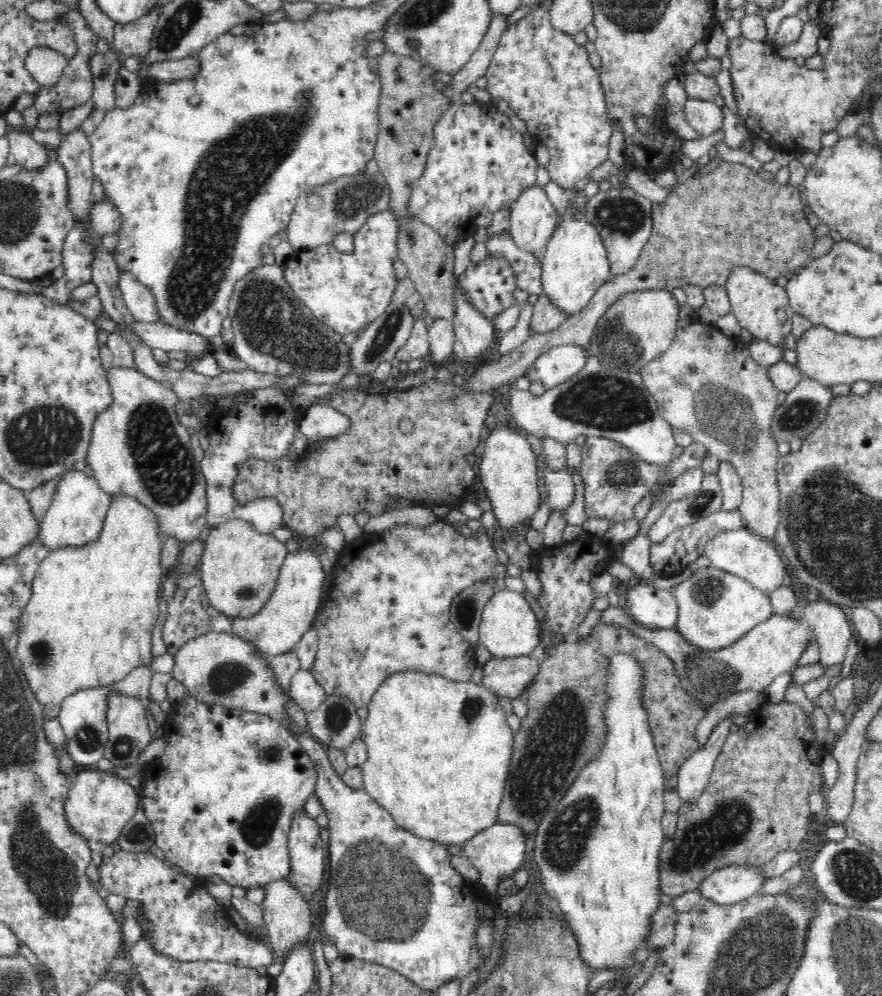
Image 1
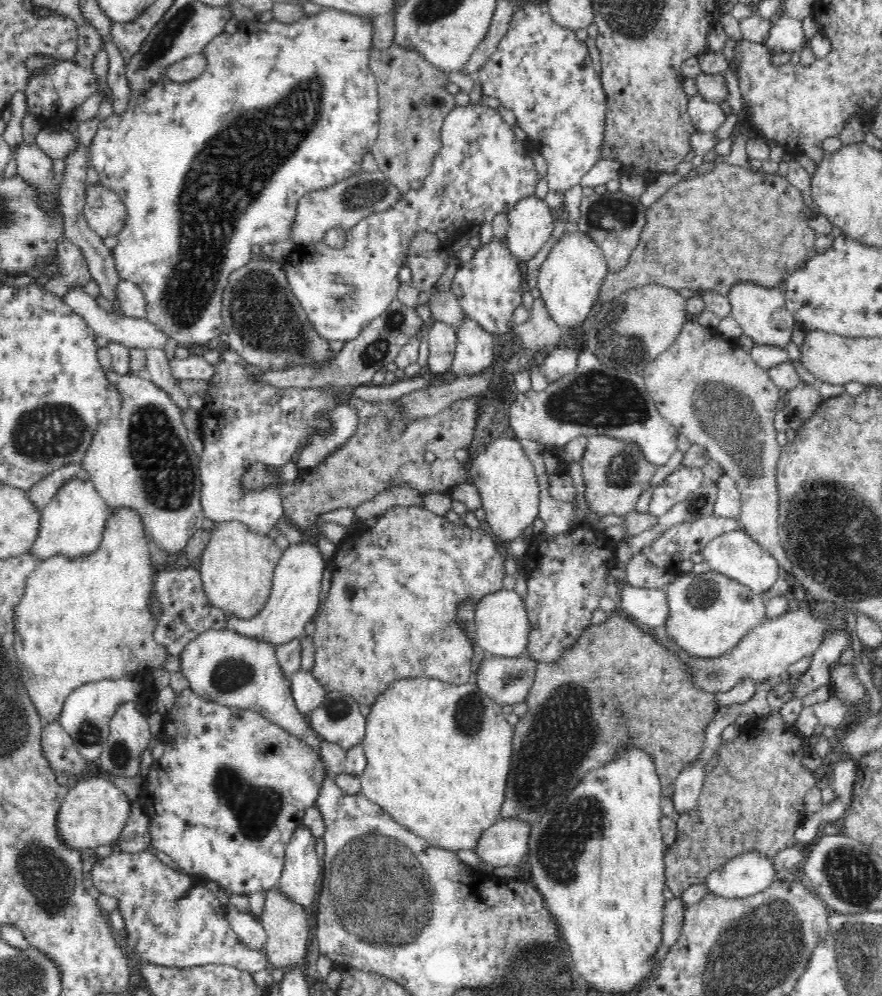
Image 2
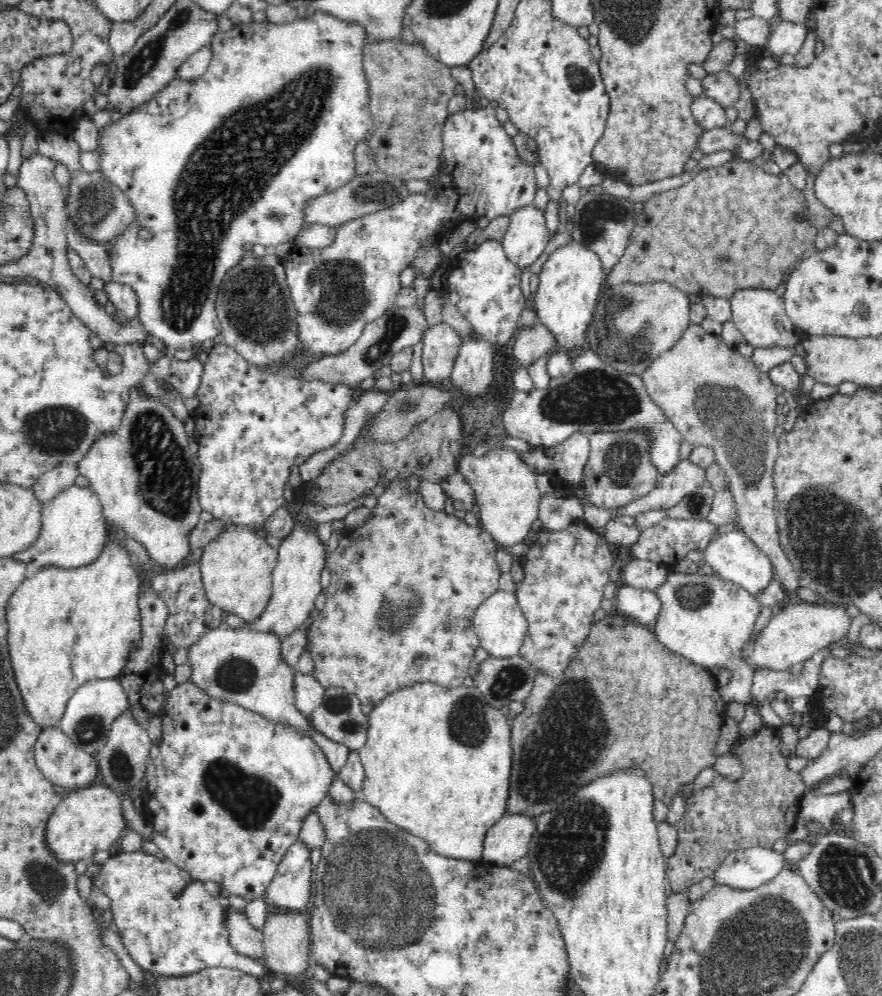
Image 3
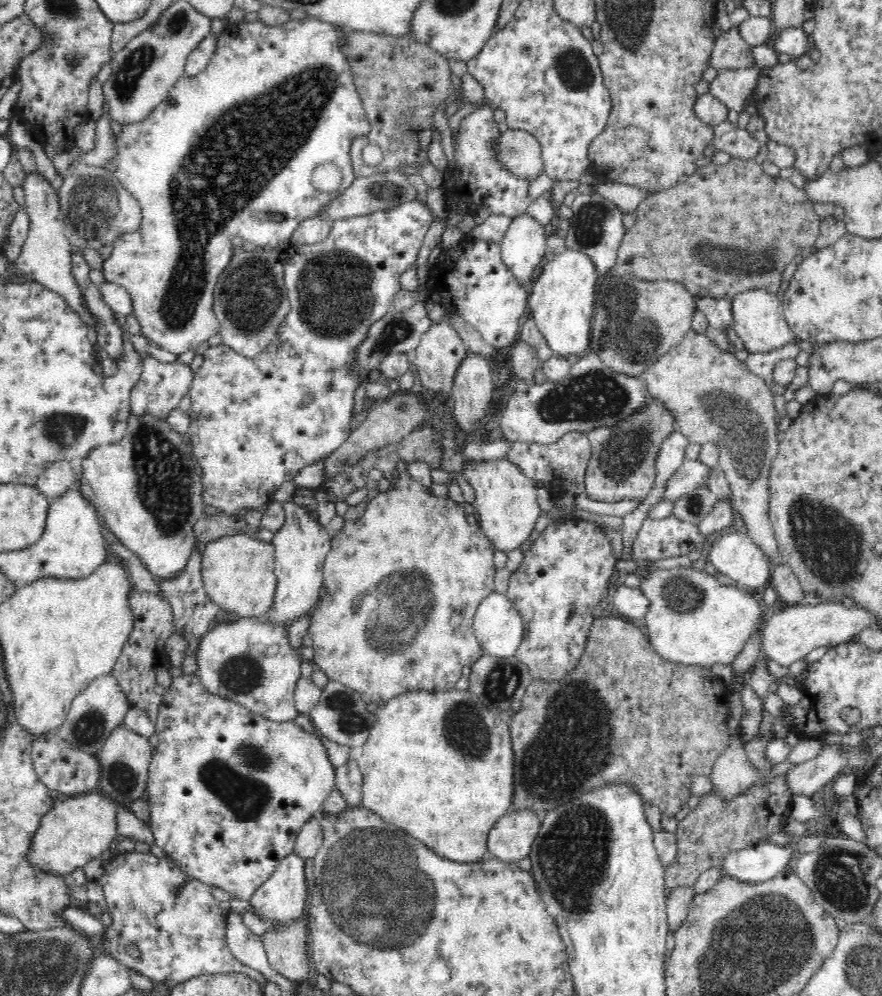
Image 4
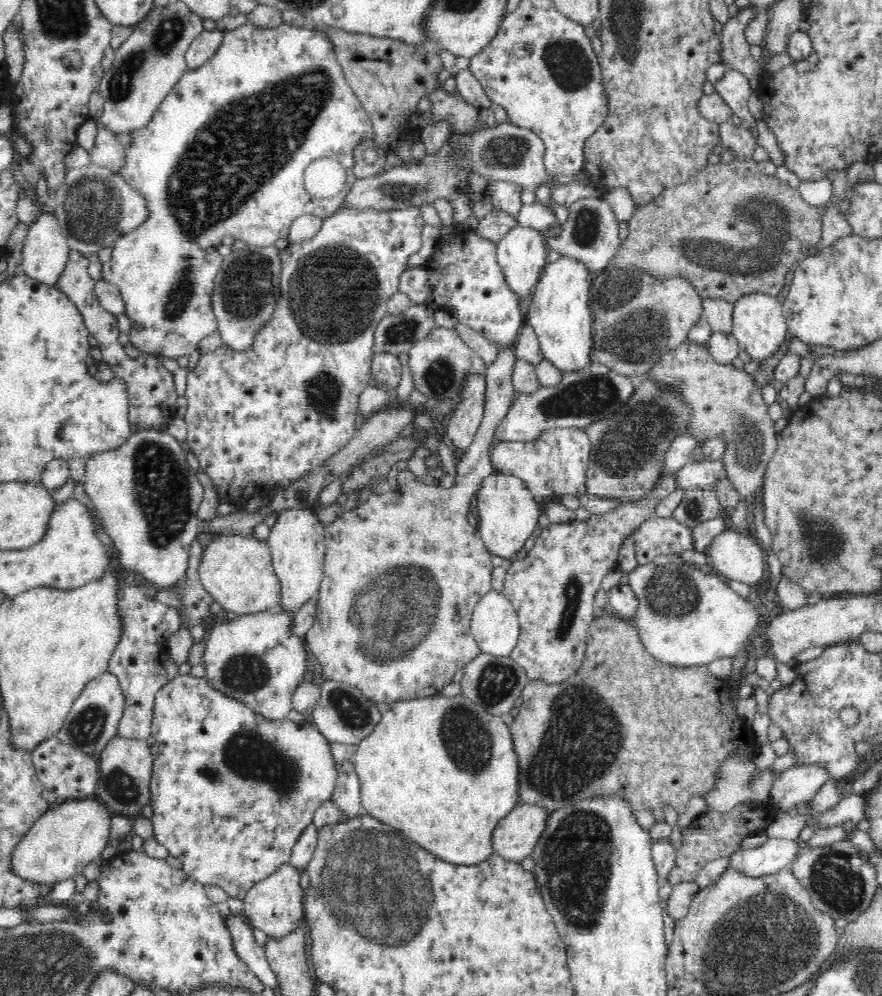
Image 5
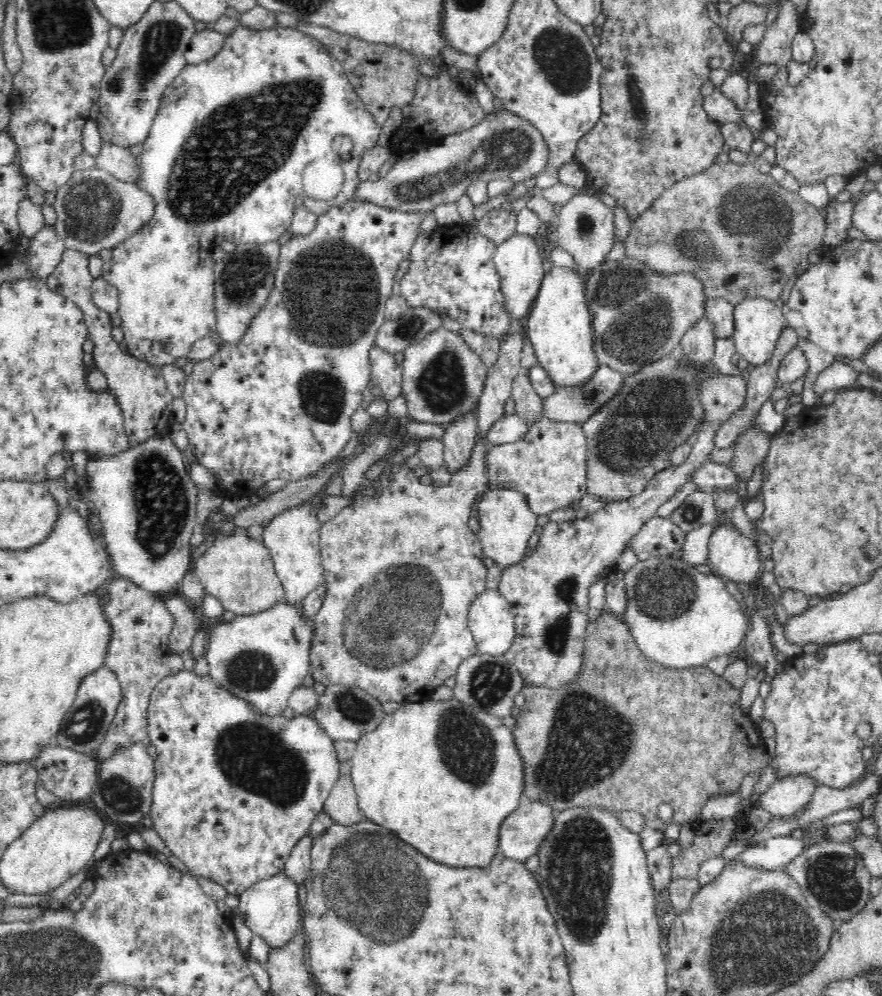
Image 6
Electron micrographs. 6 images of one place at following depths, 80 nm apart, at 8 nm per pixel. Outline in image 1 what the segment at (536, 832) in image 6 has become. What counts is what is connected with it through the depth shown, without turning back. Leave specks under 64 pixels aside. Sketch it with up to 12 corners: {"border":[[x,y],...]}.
{"border":[[497,823],[462,847],[485,890],[524,866],[519,825]]}

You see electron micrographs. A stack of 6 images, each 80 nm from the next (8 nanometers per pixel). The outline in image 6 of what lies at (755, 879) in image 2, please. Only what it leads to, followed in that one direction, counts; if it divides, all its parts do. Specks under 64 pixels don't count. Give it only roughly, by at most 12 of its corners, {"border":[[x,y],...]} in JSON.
{"border":[[774,835],[738,858],[778,870],[803,854],[804,840]]}

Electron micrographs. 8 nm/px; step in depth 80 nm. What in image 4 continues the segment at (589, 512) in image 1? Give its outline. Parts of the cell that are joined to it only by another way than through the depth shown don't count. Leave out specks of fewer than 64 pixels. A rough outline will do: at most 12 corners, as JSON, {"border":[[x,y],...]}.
{"border":[[648,394],[586,432],[585,492],[640,502],[678,415]]}

